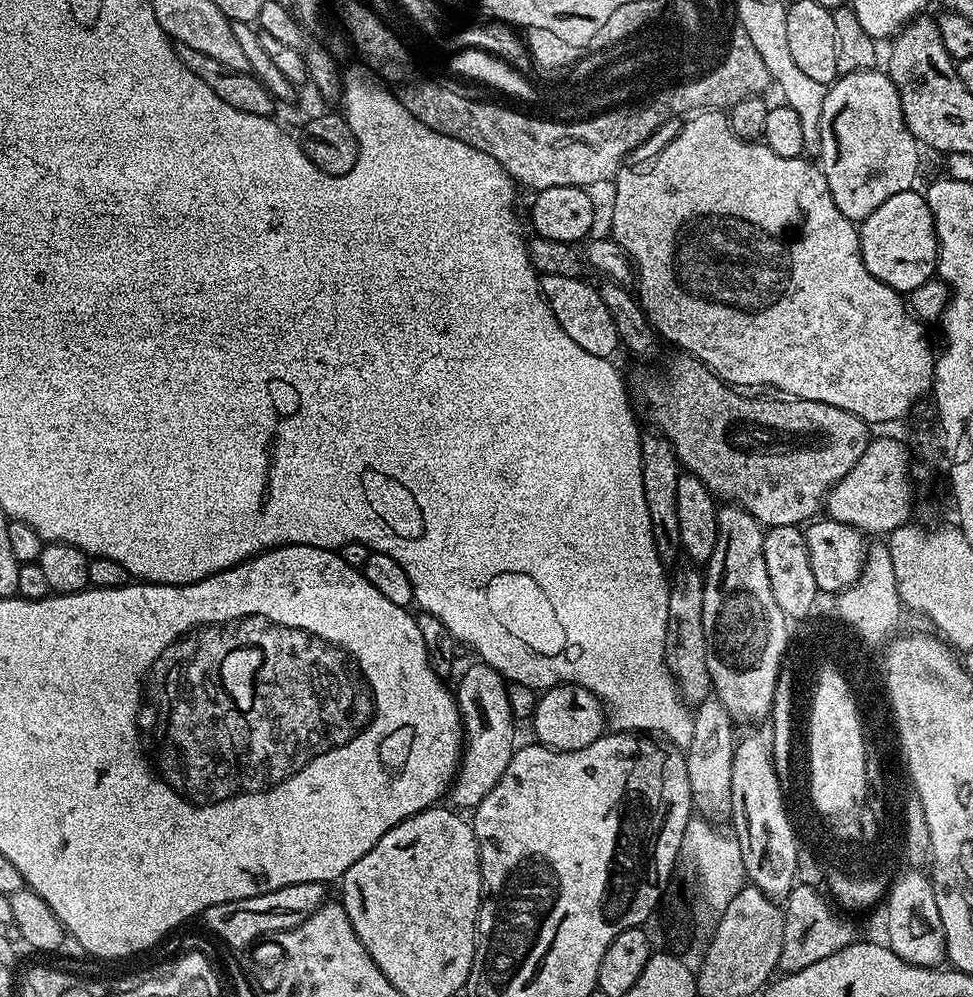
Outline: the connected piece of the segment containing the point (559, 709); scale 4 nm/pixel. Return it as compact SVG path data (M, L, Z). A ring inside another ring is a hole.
M556 684L539 693L530 726L536 731L535 739L545 748L569 752L582 750L582 746L590 746L590 742L603 735L606 730L604 720L606 724L606 708L595 693L577 684Z

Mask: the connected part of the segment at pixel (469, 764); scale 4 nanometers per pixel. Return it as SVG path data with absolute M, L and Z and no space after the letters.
M475 663L461 674L460 685L455 685L454 688L456 707L460 709L462 728L466 733L466 743L462 748L456 779L452 781L450 789L450 800L451 796L453 800L451 803L460 810L465 810L464 808L475 810L482 802L482 798L486 798L486 794L490 794L490 790L494 790L494 786L498 786L498 778L502 778L502 774L506 774L506 766L510 766L512 753L518 747L518 741L516 741L516 726L518 724L512 715L508 701L509 685L500 672L491 668L489 664Z

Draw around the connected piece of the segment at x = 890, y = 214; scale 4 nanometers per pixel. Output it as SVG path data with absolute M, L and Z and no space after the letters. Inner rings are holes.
M913 190L894 194L894 198L886 198L886 202L882 202L882 206L878 206L874 214L867 216L858 228L860 249L862 258L866 262L866 270L870 270L874 278L886 282L886 286L896 289L901 294L912 292L918 286L922 286L922 282L933 279L938 268L940 244L936 241L936 227L932 221L932 211L928 208L927 199L921 193L919 196L918 192Z

